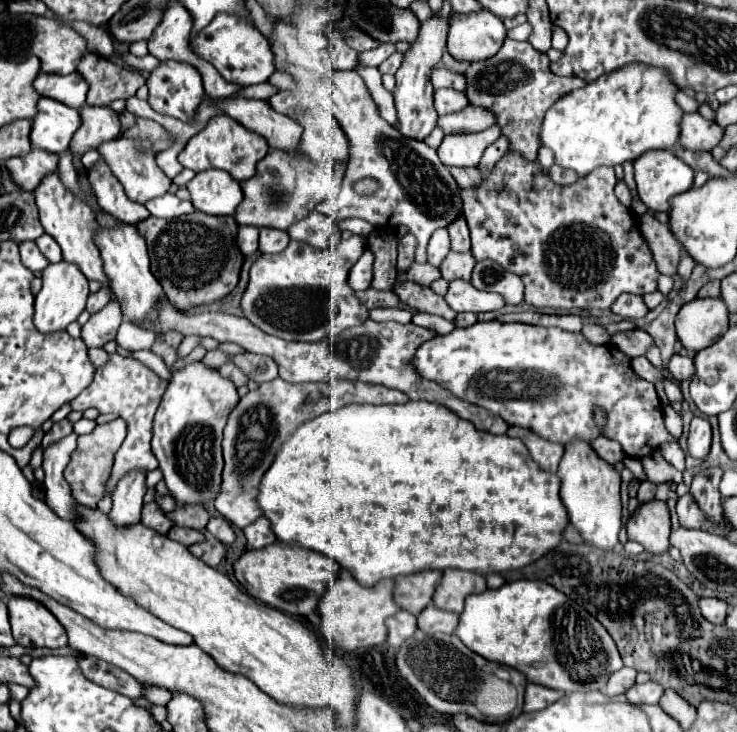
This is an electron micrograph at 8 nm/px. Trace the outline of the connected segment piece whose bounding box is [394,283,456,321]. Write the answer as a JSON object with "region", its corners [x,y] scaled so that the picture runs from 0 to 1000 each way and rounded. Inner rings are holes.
{"region":[[[545,387],[545,389],[535,392],[535,400],[543,406],[545,414],[556,417],[564,425],[589,428],[589,430],[597,430],[611,439],[619,436],[619,428],[608,419],[602,406],[592,403],[583,392],[573,392],[567,387]]]}

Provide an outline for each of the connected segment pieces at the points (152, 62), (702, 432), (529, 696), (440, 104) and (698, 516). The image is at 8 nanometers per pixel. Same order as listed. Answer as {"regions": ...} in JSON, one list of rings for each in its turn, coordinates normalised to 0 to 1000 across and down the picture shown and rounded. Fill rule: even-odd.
{"regions":[[[[171,72],[168,75],[168,81],[171,81],[171,86],[174,89],[179,89],[179,92],[185,92],[187,97],[195,97],[195,100],[204,100],[209,92],[214,92],[214,81],[212,78],[206,78],[206,75],[198,75],[198,78],[182,78],[179,72]]],[[[942,570],[934,592],[934,622],[953,630],[963,619],[966,586],[955,570]]],[[[716,933],[714,936],[714,949],[711,949],[711,971],[733,971],[741,963],[757,958],[765,947],[754,944],[754,941],[744,941],[727,933]]],[[[592,122],[589,124],[589,146],[592,146],[594,157],[624,152],[632,143],[635,143],[635,135],[624,124],[616,124],[616,122]]],[[[931,673],[928,679],[920,682],[920,690],[917,690],[917,701],[920,701],[920,709],[923,709],[923,717],[928,720],[936,720],[936,723],[963,723],[963,712],[955,706],[955,701],[947,695],[942,679],[936,673]]]]}

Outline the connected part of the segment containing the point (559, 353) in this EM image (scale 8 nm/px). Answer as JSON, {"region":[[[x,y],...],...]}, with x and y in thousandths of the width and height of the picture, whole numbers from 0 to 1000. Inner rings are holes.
{"region":[[[659,439],[659,441],[643,441],[640,447],[632,447],[632,449],[616,449],[613,455],[608,458],[592,458],[589,463],[578,466],[570,471],[570,477],[564,480],[564,488],[562,488],[562,499],[564,504],[570,507],[570,512],[575,518],[586,518],[592,520],[594,526],[600,526],[602,531],[613,534],[619,542],[635,548],[635,551],[643,551],[643,553],[651,553],[657,559],[662,559],[665,564],[681,570],[689,581],[703,581],[703,583],[711,583],[711,586],[719,586],[725,589],[727,594],[744,600],[744,602],[752,602],[752,605],[760,605],[760,608],[771,608],[782,600],[790,600],[790,602],[801,602],[801,600],[809,600],[811,594],[820,594],[825,600],[833,600],[844,608],[847,619],[852,624],[877,624],[877,622],[885,622],[898,605],[906,605],[906,602],[917,602],[906,586],[901,583],[901,575],[898,575],[898,556],[896,556],[896,545],[890,540],[890,531],[885,523],[868,518],[860,507],[858,507],[858,499],[855,499],[855,488],[849,488],[844,480],[839,480],[839,485],[833,485],[836,474],[830,471],[801,471],[790,455],[773,455],[773,452],[765,452],[765,449],[757,449],[757,447],[730,447],[730,444],[708,444],[708,441],[678,441],[678,439]],[[817,559],[822,564],[822,581],[820,583],[811,583],[809,575],[806,575],[806,561]]]}

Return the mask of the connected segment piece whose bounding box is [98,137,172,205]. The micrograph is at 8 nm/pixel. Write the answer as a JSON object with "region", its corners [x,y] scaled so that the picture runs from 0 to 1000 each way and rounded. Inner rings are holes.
{"region":[[[160,187],[149,195],[138,195],[138,201],[133,201],[133,209],[138,212],[141,223],[149,228],[152,239],[166,250],[168,264],[185,275],[185,277],[198,277],[209,269],[217,269],[228,261],[228,255],[233,253],[233,247],[220,236],[220,231],[212,225],[209,220],[209,209],[206,209],[206,195],[201,190],[176,190],[171,187]]]}

